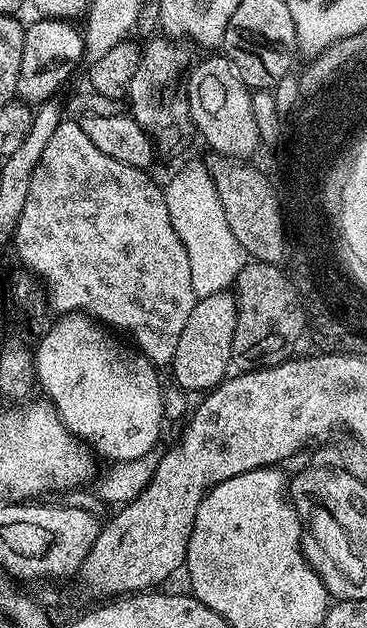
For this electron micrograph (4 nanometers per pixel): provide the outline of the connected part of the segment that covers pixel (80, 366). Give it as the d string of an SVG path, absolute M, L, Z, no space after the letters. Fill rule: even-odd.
M83 312L61 314L56 319L46 330L45 337L35 345L36 387L45 391L42 392L44 399L53 405L67 430L84 440L102 461L124 462L146 456L157 446L161 424L166 423L161 398L163 383L157 377L158 369L136 347L120 344L116 335L110 334L98 321Z

